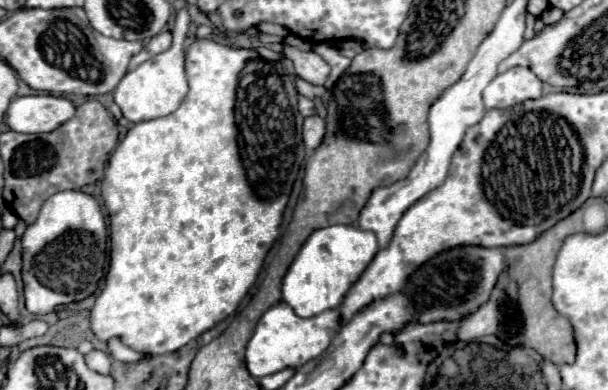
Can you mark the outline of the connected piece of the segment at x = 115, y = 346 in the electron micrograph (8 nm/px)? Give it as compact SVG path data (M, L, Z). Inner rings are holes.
M112 338L112 340L108 342L108 350L110 350L110 356L112 356L114 360L118 360L118 362L134 364L134 362L142 362L142 360L144 360L144 356L140 356L140 354L134 352L132 348L124 346L124 344L122 344L120 340L116 340L116 338Z

